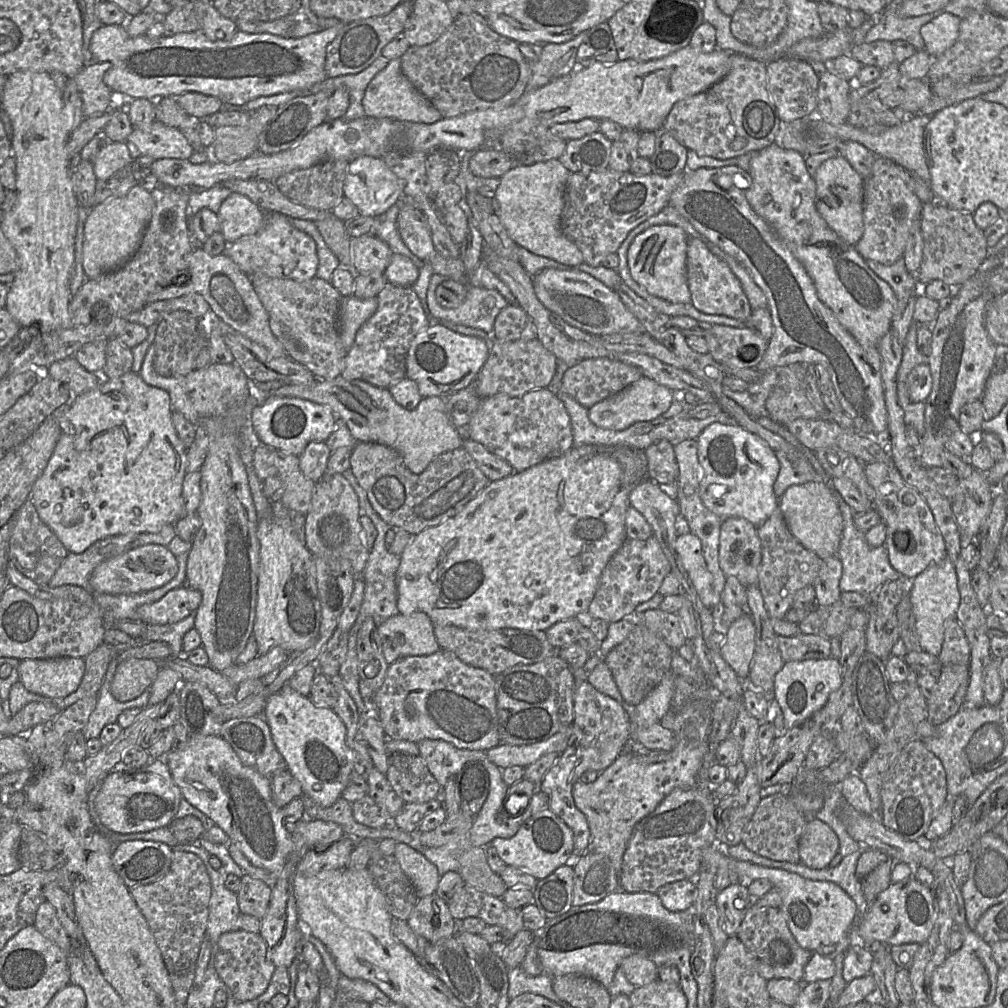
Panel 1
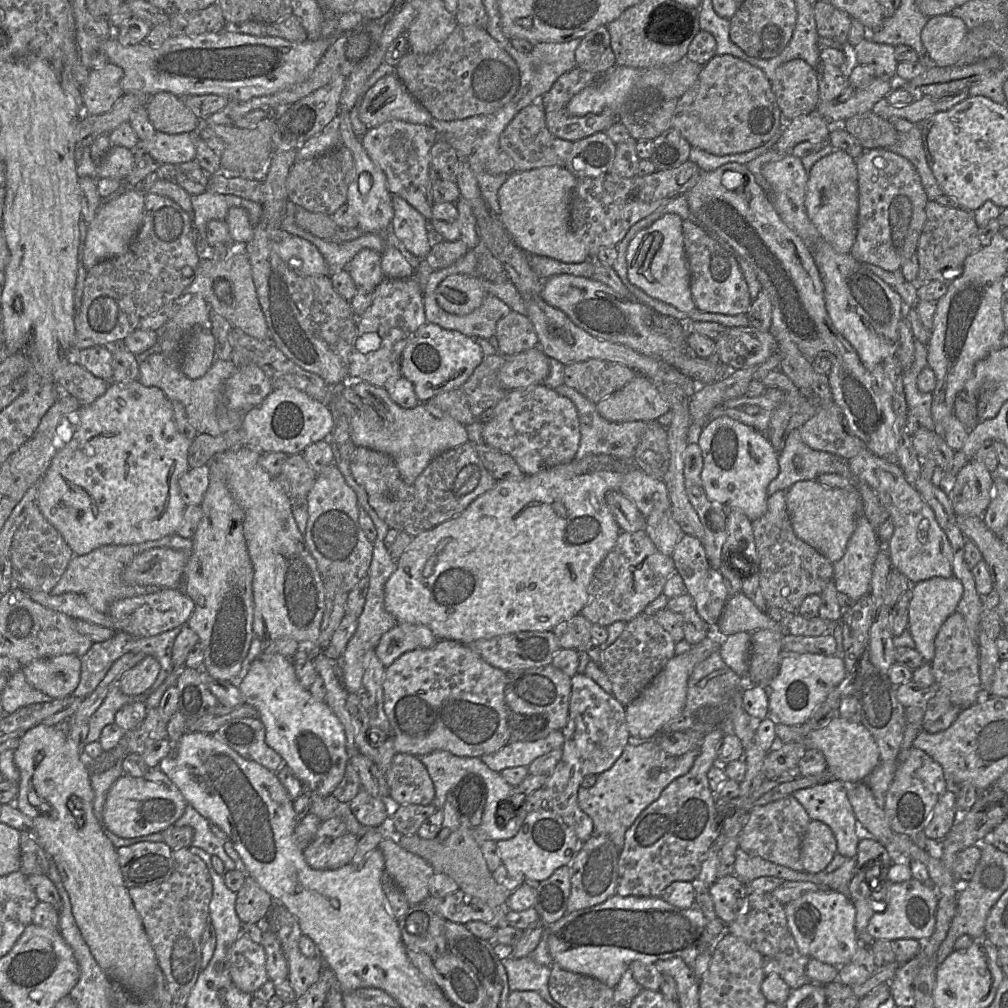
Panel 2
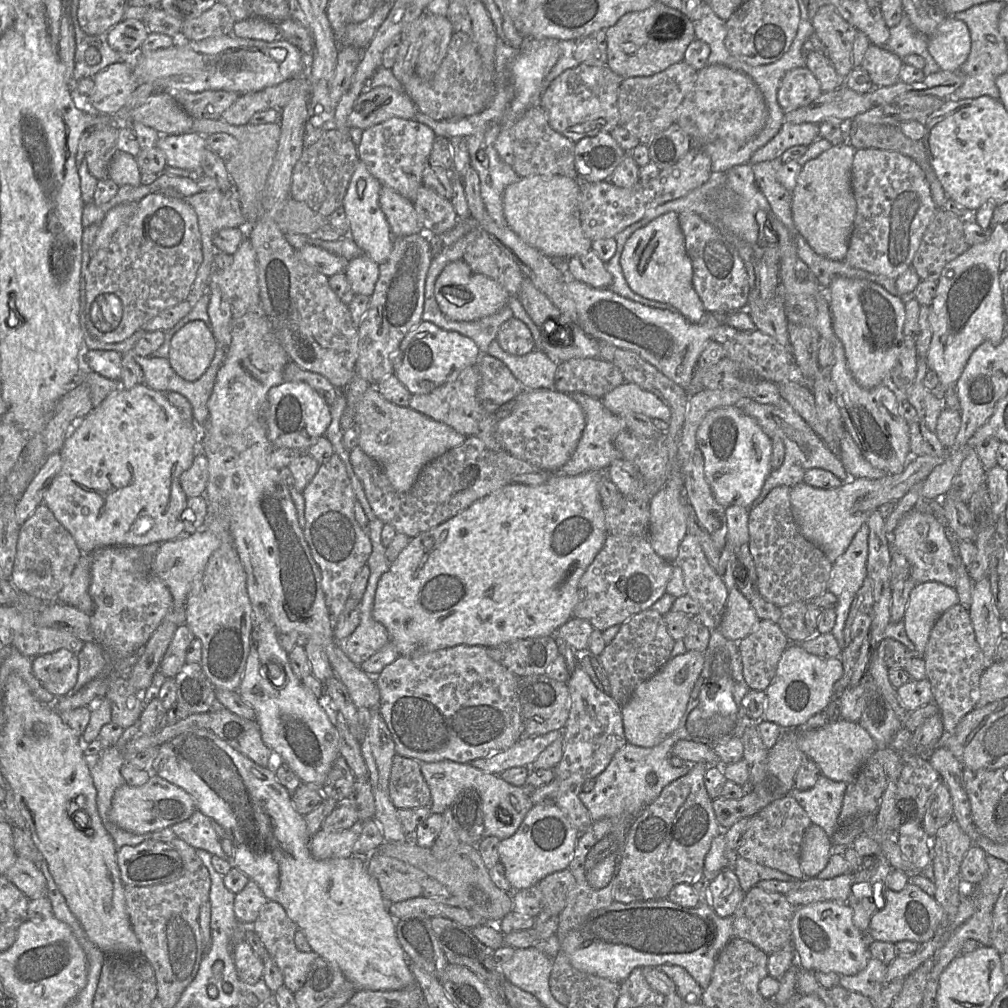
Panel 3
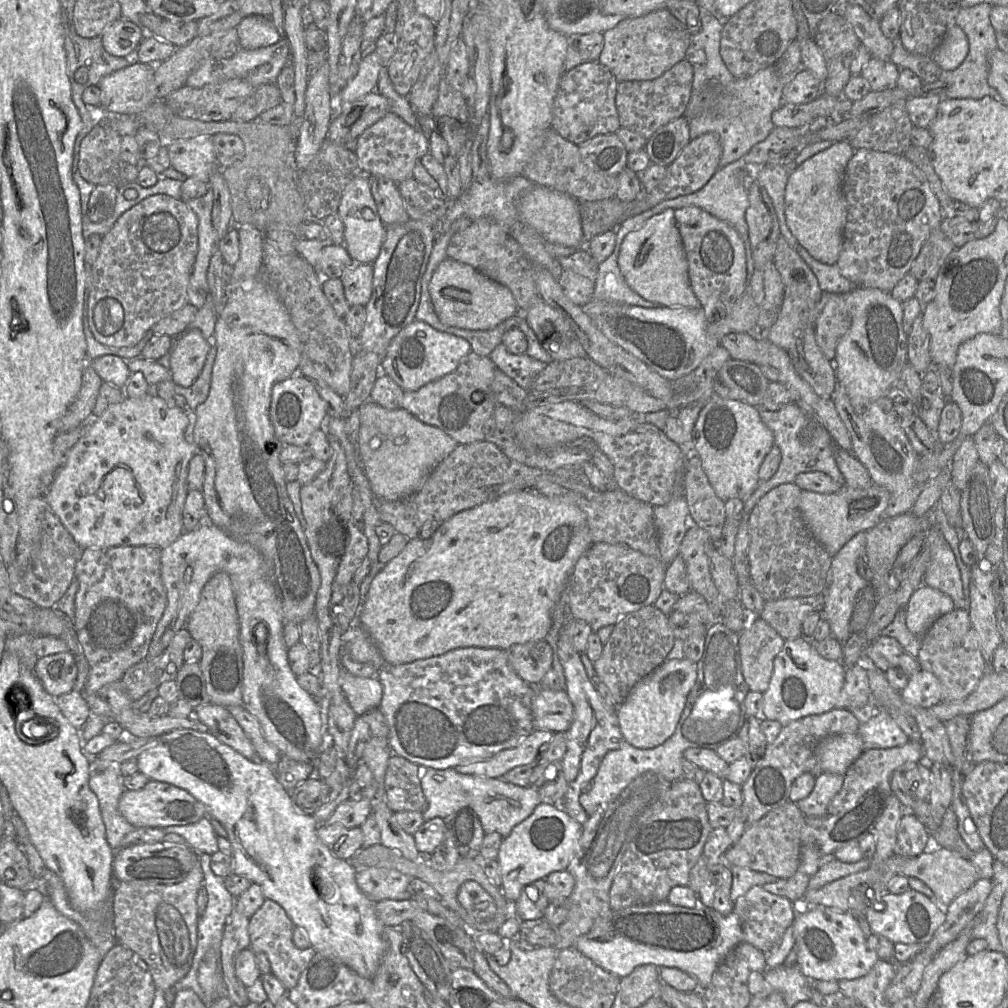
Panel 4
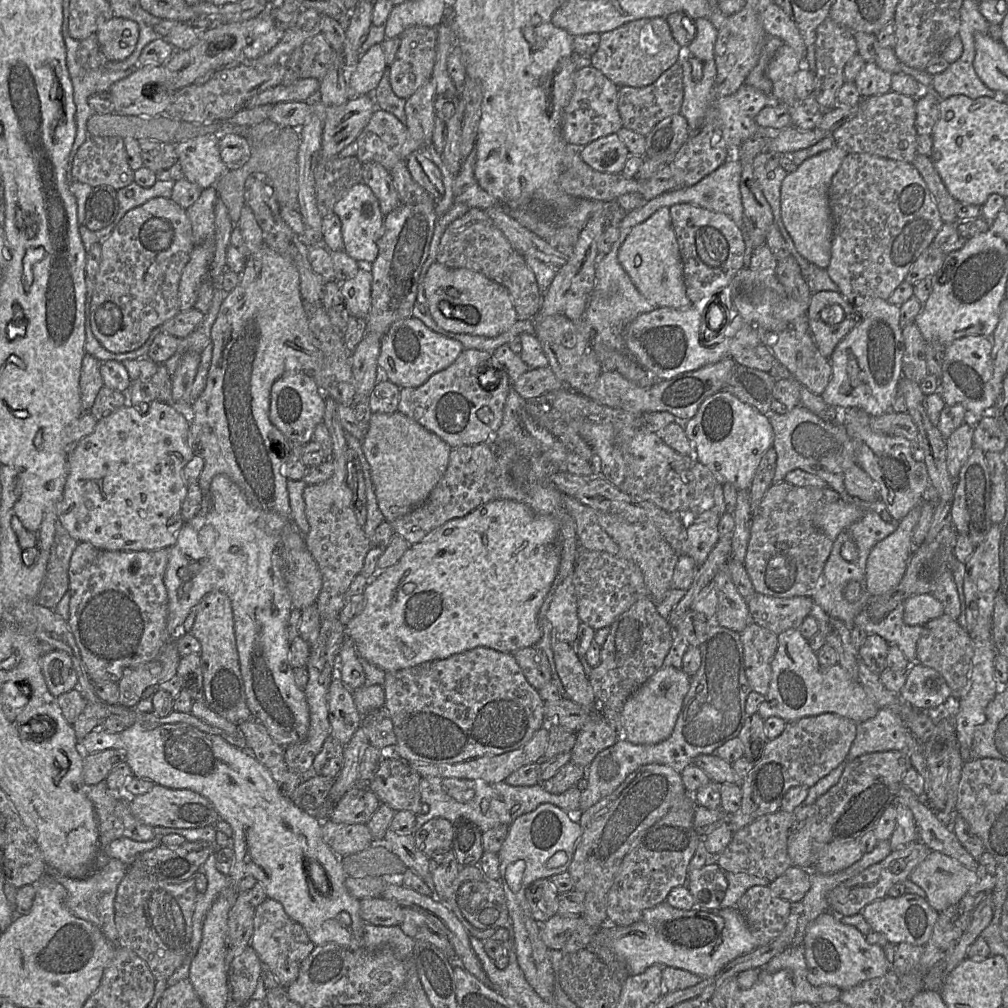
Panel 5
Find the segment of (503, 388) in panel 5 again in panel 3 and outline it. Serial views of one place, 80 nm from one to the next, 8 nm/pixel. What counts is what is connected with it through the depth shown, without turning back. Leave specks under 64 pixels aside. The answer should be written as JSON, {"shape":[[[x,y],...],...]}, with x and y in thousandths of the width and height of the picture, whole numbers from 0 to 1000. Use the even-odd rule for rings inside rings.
{"shape":[[[470,361],[461,365],[450,377],[427,390],[409,392],[405,404],[448,424],[462,434],[472,433],[476,419],[481,414],[480,403],[473,395],[476,380],[477,371],[474,362]]]}

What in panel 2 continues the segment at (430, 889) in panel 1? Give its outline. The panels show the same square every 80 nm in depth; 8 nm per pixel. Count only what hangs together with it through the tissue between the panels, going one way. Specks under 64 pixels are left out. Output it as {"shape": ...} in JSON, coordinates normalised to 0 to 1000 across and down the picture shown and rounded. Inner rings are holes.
{"shape":[[[382,830],[375,838],[381,849],[381,863],[398,882],[407,898],[426,889],[426,873],[432,866],[417,849],[399,841],[392,830]]]}

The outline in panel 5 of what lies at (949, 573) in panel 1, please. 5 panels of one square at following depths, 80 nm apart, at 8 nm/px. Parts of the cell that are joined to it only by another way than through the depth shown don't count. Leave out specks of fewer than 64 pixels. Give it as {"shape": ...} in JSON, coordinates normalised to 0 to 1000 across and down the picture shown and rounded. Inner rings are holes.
{"shape":[[[923,588],[903,591],[897,596],[897,617],[918,620],[937,609],[936,600]]]}

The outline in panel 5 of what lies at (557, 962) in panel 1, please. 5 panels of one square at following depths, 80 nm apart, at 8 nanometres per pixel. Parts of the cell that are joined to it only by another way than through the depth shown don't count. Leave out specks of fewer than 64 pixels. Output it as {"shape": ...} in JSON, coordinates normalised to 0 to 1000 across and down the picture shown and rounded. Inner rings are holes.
{"shape":[[[659,894],[638,904],[636,910],[623,919],[601,917],[588,931],[588,938],[601,938],[617,951],[625,967],[639,964],[648,957],[668,959],[705,970],[730,950],[753,939],[737,908],[730,901],[676,903]]]}

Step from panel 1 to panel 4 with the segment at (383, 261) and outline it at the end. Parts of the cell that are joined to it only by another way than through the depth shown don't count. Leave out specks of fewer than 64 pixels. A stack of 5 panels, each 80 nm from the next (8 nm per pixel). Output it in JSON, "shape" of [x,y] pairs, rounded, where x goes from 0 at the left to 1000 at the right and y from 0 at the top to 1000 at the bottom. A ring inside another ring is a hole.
{"shape":[[[353,261],[338,276],[342,295],[347,304],[363,304],[369,294],[369,262]]]}

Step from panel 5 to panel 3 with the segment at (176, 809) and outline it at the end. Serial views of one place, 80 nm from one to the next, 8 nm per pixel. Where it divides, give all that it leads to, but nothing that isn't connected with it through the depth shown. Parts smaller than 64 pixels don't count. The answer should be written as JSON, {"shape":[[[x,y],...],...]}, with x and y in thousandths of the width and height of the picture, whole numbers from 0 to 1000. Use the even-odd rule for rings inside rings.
{"shape":[[[150,768],[142,779],[130,780],[123,777],[114,784],[108,812],[127,825],[146,827],[181,815],[194,804],[192,794],[185,785],[157,769]]]}

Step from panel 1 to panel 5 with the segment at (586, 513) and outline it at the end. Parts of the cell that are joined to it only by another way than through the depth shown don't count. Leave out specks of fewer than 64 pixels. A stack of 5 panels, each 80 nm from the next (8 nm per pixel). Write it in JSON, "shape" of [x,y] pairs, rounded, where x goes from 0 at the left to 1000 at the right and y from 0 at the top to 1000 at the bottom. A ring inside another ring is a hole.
{"shape":[[[491,495],[474,502],[461,512],[450,514],[429,526],[418,538],[409,540],[390,562],[373,567],[360,588],[360,602],[343,620],[343,630],[350,637],[356,652],[382,667],[407,663],[421,657],[438,655],[472,642],[483,642],[499,648],[509,648],[530,641],[537,633],[534,608],[552,571],[558,548],[559,535],[554,518],[542,511],[531,509],[518,498]]]}

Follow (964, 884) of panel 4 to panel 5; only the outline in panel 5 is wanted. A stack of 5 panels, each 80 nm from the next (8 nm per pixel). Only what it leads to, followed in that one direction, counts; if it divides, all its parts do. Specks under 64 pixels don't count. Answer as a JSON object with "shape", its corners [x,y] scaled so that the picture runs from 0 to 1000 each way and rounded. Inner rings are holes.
{"shape":[[[924,844],[902,872],[918,884],[920,895],[932,906],[949,897],[972,873],[968,865],[931,844]]]}

